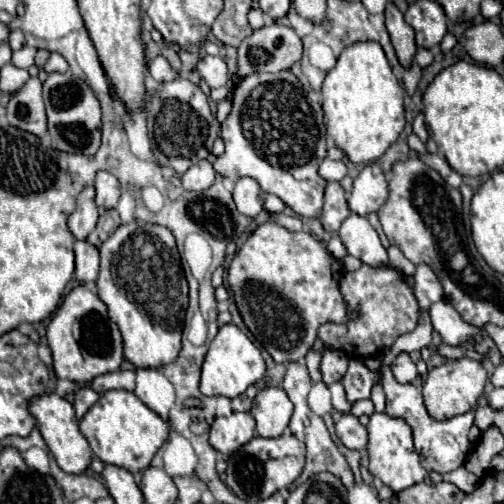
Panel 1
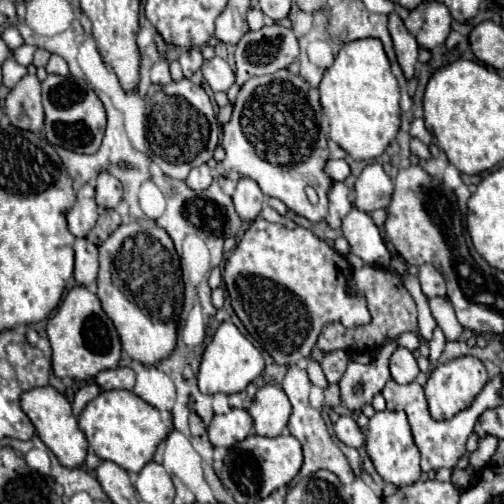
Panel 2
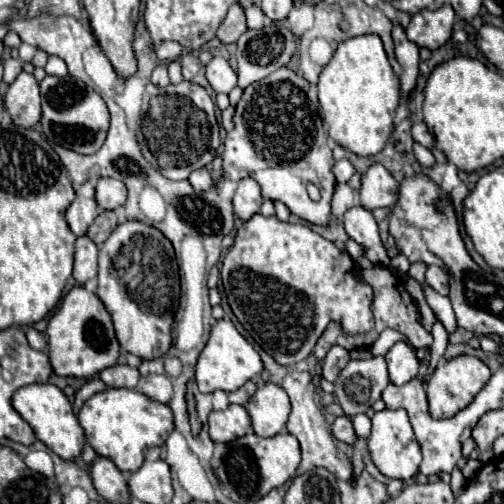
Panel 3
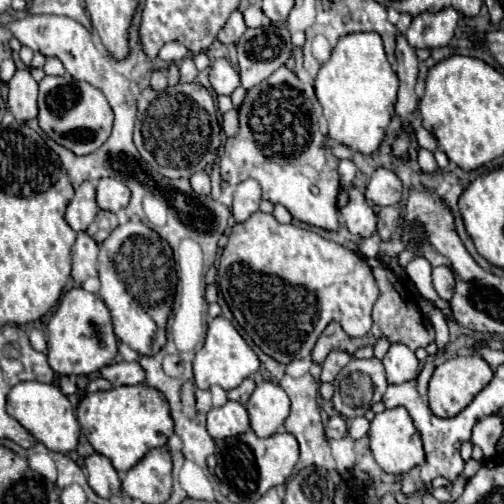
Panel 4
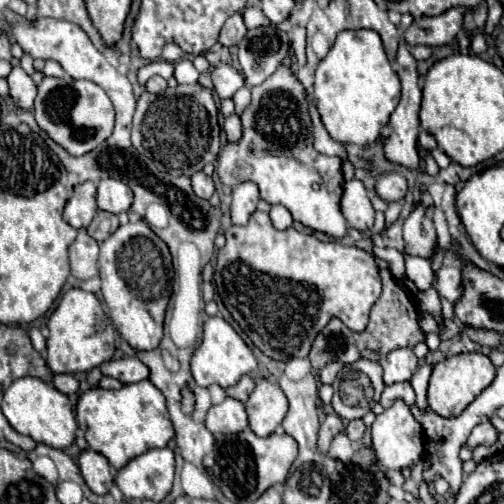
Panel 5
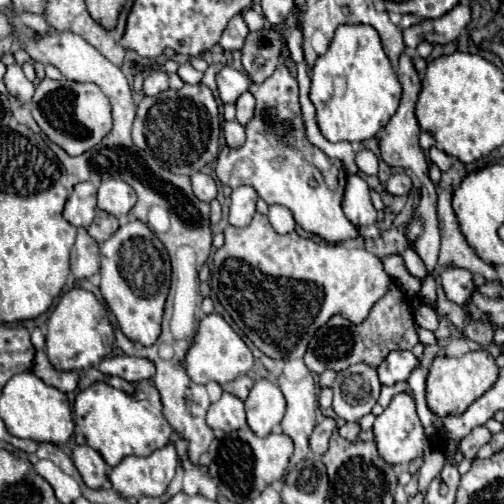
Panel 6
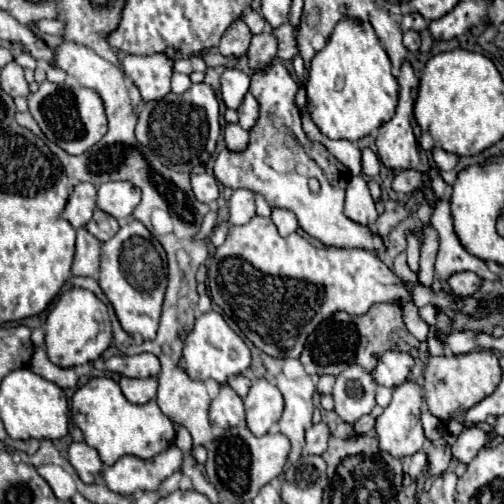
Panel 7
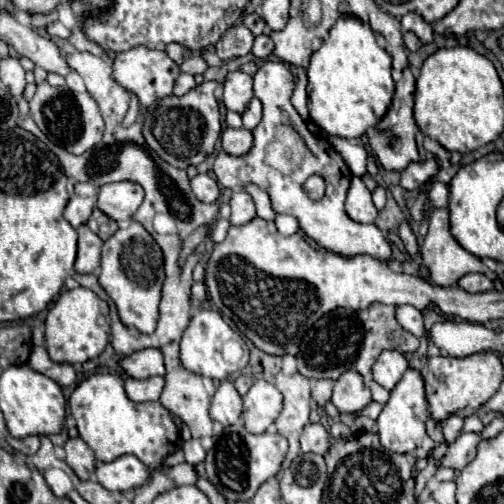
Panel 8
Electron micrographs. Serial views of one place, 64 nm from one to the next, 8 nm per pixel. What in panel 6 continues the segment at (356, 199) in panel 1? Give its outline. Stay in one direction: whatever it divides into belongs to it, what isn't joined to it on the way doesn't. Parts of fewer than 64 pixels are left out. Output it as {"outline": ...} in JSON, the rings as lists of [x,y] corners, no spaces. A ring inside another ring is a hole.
{"outline":[[[398,172],[398,174],[392,174],[386,184],[384,184],[384,190],[390,192],[392,196],[404,196],[408,194],[412,188],[412,180],[406,172]]]}

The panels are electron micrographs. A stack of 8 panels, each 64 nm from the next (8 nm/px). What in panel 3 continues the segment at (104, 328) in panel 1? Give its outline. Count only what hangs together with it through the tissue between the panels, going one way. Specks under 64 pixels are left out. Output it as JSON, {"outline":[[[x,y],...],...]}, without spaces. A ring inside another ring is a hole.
{"outline":[[[74,286],[64,298],[58,310],[48,320],[48,348],[50,364],[58,376],[92,378],[100,370],[116,364],[120,354],[120,344],[114,334],[112,318],[106,312],[100,298],[88,292],[84,286]]]}

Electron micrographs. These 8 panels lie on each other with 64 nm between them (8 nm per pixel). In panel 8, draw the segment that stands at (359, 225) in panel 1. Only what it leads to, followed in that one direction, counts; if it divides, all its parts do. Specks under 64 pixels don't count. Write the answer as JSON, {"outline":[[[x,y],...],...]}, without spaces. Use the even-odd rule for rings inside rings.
{"outline":[[[354,176],[348,196],[346,196],[346,214],[362,224],[372,224],[372,220],[376,220],[378,210],[372,204],[372,194],[370,190],[364,186],[362,178]]]}

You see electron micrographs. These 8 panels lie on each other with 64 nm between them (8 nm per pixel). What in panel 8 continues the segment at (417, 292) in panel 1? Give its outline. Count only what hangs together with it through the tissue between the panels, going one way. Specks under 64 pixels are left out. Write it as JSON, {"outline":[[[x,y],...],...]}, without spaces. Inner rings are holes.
{"outline":[[[468,274],[458,280],[458,288],[466,292],[486,292],[492,290],[492,282],[484,274]]]}

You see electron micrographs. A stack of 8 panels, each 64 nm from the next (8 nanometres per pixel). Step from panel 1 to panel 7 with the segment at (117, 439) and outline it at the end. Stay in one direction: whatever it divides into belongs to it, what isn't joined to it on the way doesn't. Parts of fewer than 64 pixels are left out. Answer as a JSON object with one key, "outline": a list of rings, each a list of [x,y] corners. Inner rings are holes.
{"outline":[[[92,378],[88,384],[78,388],[76,394],[72,396],[72,418],[74,418],[76,426],[82,430],[84,442],[98,450],[98,454],[106,466],[112,466],[120,456],[126,456],[126,454],[132,454],[132,456],[138,456],[144,460],[154,458],[156,454],[164,452],[174,442],[174,436],[176,436],[174,424],[160,412],[156,400],[148,400],[146,404],[132,404],[124,398],[120,386],[112,378]]]}

